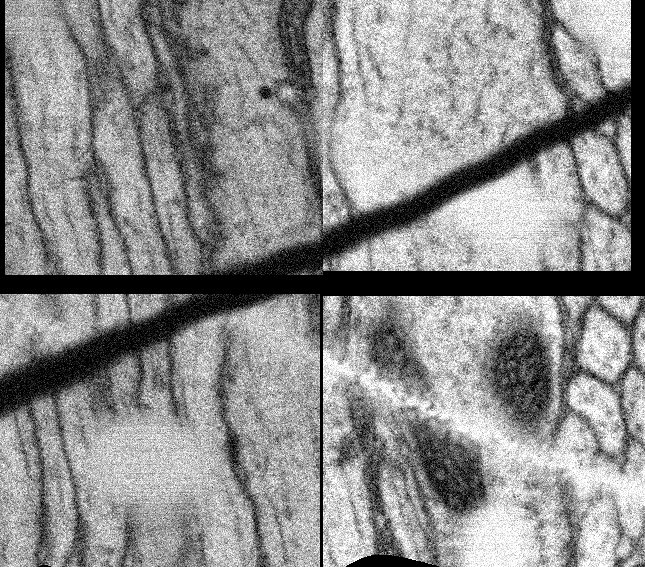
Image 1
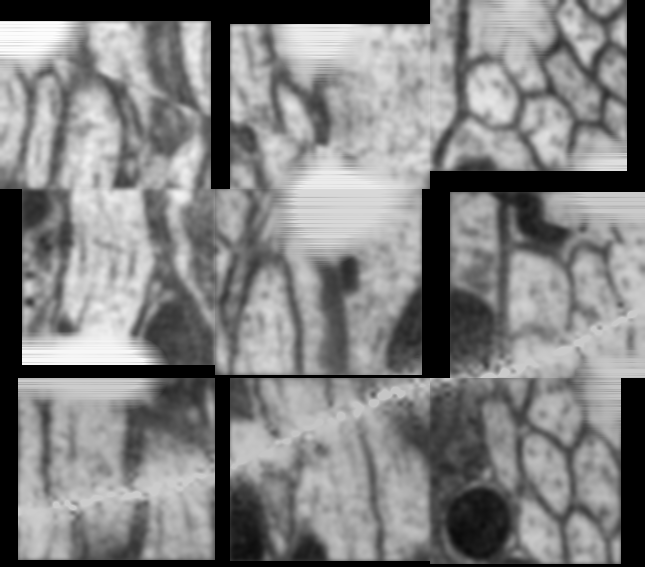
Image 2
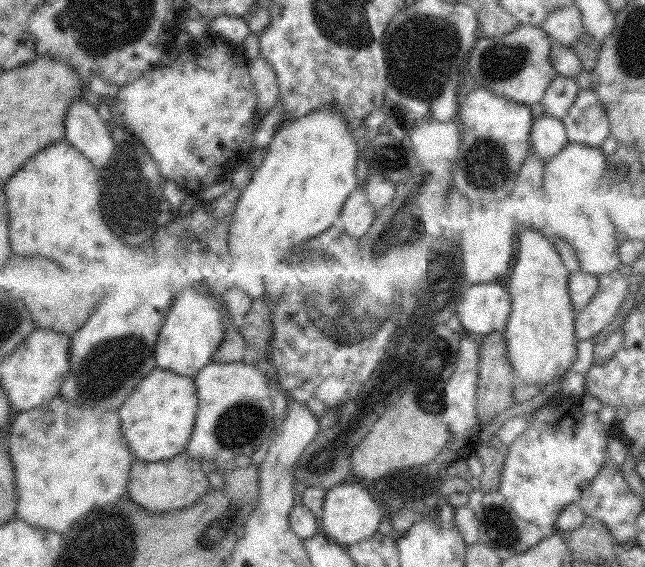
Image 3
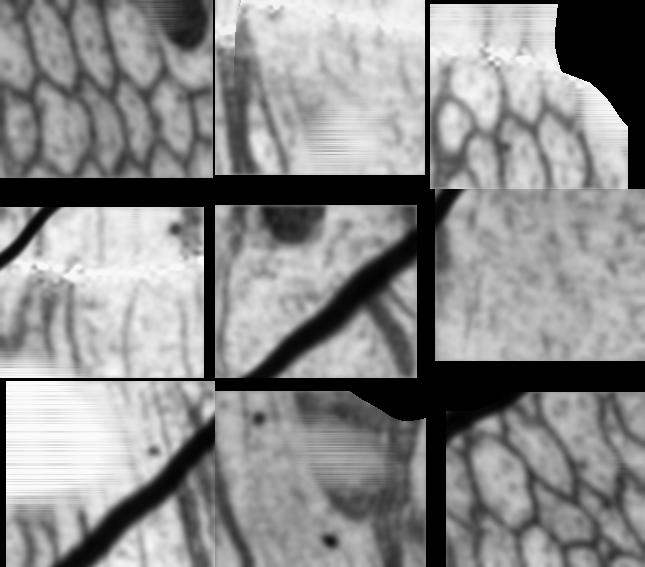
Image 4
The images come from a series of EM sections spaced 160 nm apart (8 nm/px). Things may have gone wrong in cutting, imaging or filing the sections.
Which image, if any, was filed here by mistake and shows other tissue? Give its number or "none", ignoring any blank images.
3

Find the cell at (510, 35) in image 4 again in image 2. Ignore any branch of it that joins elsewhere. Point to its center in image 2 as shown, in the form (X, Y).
(598, 477)

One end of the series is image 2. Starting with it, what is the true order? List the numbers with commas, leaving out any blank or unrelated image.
2, 1, 4

